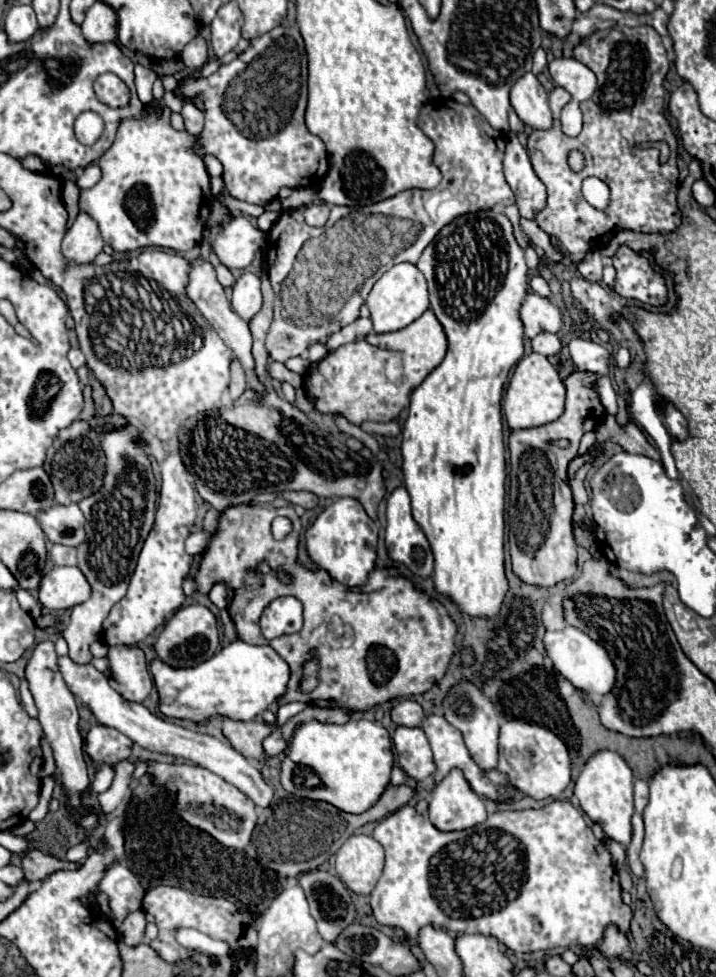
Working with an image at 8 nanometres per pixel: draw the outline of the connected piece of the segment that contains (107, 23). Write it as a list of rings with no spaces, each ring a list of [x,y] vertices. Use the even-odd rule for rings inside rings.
[[[95,1],[95,5],[85,15],[81,31],[89,43],[115,41],[115,37],[117,37],[117,15],[103,1]]]

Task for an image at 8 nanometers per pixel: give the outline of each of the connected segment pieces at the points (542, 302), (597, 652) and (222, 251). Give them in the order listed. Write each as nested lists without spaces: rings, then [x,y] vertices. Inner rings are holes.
[[[529,293],[521,305],[521,319],[525,323],[525,335],[535,337],[541,331],[557,333],[563,325],[561,309],[553,305],[549,297]]]
[[[567,625],[561,631],[547,631],[543,643],[547,655],[553,661],[553,667],[579,691],[603,697],[605,693],[609,693],[609,689],[613,689],[613,681],[617,681],[617,669],[613,665],[613,659],[609,657],[609,653],[605,653],[605,647],[593,641],[587,633],[581,633],[579,629]]]
[[[233,215],[229,223],[219,226],[222,228],[219,232],[211,233],[211,243],[215,253],[217,253],[217,257],[219,257],[219,261],[225,267],[229,267],[229,269],[243,269],[243,267],[247,267],[253,261],[255,253],[263,251],[267,233],[257,229],[257,227],[253,227],[245,215]]]

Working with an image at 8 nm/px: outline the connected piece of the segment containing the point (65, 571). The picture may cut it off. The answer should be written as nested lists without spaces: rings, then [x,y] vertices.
[[[53,567],[39,585],[39,601],[49,611],[65,611],[91,595],[91,585],[79,567]]]

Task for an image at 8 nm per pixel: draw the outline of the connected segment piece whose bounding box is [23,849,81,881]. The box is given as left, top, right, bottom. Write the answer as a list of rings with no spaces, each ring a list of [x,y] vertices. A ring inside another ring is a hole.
[[[31,849],[23,855],[23,871],[27,881],[43,881],[51,873],[61,871],[61,869],[79,869],[81,863],[71,863],[71,861],[61,861],[49,855],[43,855],[37,849]]]

